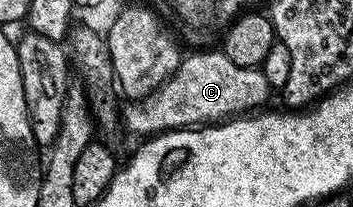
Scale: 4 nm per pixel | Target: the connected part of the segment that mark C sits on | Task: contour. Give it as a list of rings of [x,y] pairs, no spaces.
[[[197,49],[186,54],[165,84],[144,99],[126,102],[123,127],[133,135],[152,137],[166,131],[219,123],[264,108],[271,94],[260,67],[240,67],[220,49]]]

